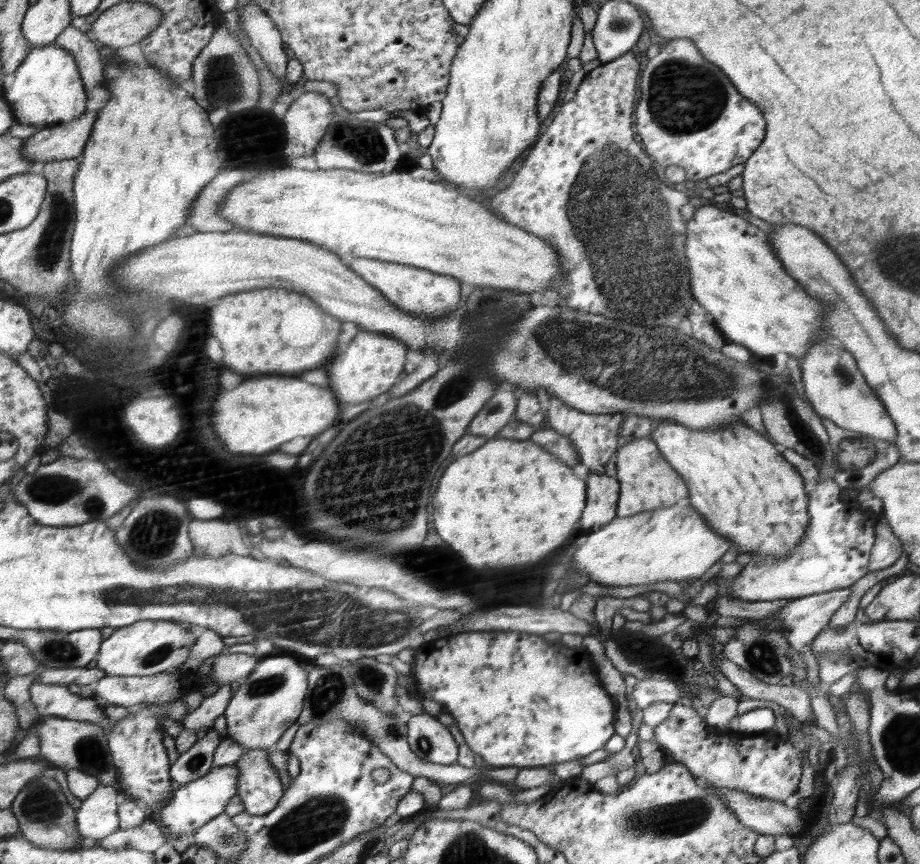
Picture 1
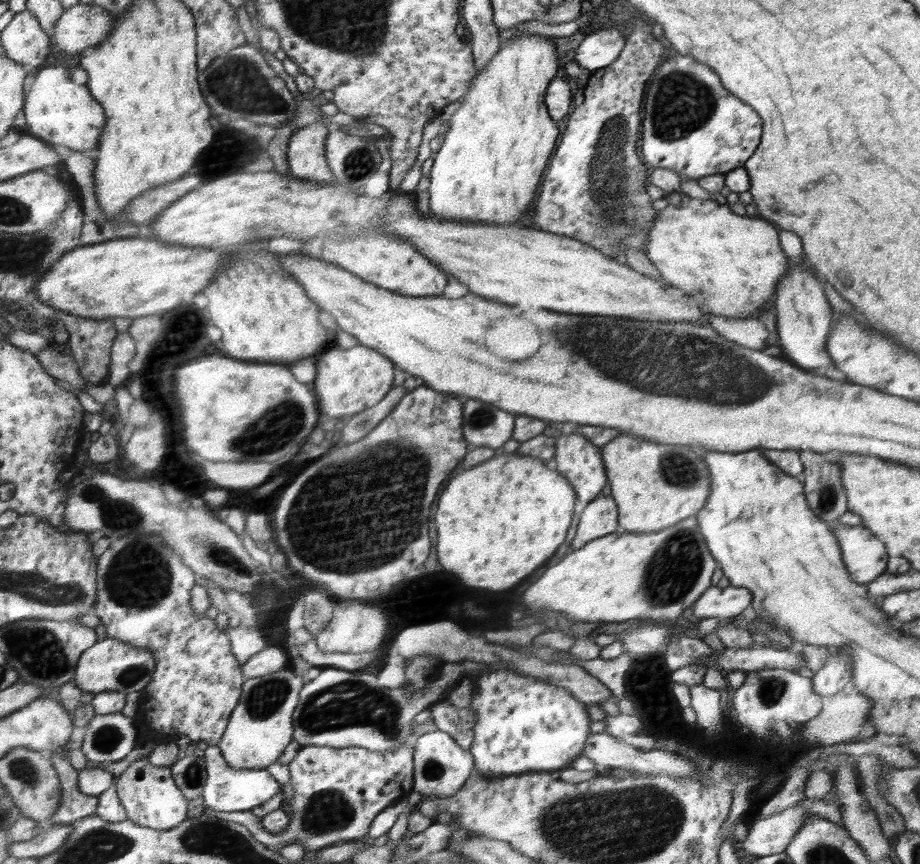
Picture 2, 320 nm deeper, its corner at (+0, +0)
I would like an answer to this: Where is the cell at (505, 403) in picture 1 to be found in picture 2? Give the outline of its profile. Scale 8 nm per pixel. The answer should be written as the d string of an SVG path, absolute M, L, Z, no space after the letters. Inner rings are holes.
M468 400L464 409L464 438L470 445L502 448L512 438L514 414L502 412L496 406L480 400Z

